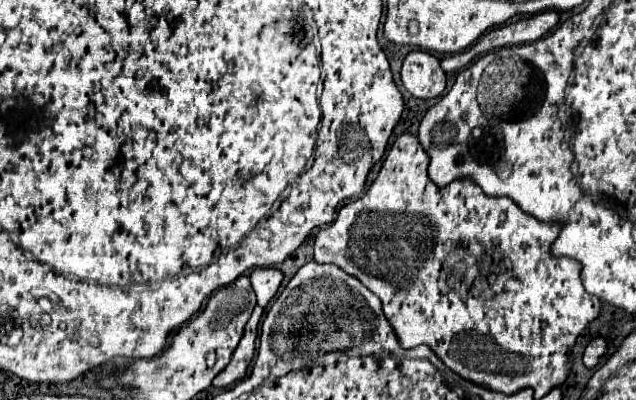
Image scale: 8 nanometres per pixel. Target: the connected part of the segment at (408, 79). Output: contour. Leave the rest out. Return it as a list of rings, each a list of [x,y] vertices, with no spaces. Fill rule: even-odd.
[[[412,50],[402,64],[402,82],[416,98],[438,98],[446,88],[440,60],[426,50]]]

